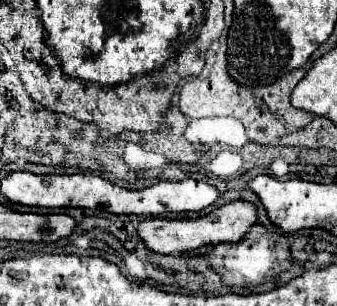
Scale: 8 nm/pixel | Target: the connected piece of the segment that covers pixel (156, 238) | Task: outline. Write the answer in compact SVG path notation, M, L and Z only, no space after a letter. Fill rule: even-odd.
M230 201L218 209L214 209L212 213L198 217L198 219L146 219L138 225L138 235L142 237L142 241L146 243L148 249L156 251L156 253L164 253L164 255L172 255L172 253L184 253L184 251L192 251L198 249L202 245L216 245L216 243L236 243L240 241L248 229L252 225L256 225L258 221L258 209L256 205L252 205L250 201Z

